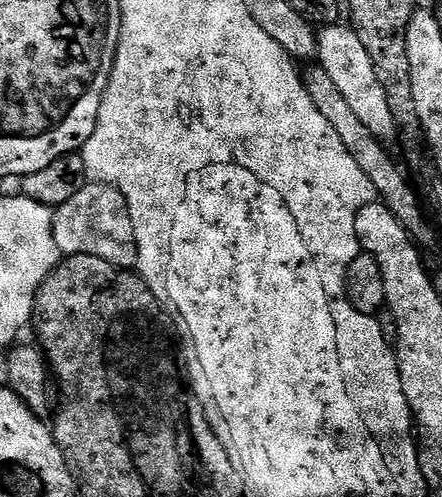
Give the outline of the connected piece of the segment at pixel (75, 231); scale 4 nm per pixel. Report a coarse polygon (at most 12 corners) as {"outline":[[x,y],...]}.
{"outline":[[107,183],[54,211],[63,256],[138,262],[132,217]]}

